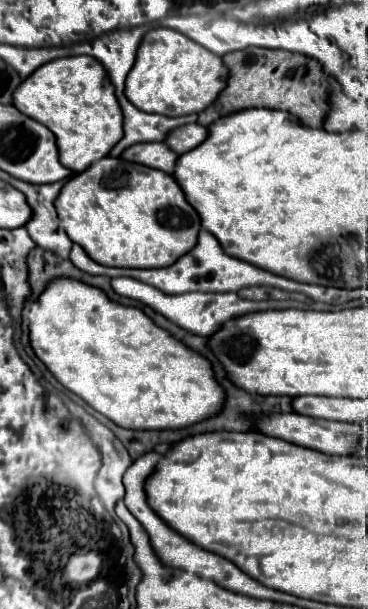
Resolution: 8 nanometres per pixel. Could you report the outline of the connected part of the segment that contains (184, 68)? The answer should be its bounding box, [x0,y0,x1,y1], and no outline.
[126,28,228,116]

